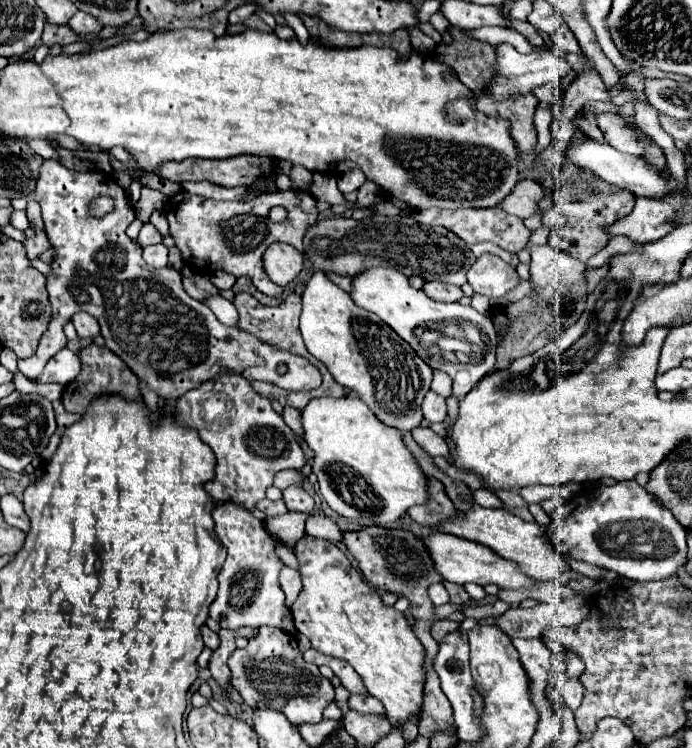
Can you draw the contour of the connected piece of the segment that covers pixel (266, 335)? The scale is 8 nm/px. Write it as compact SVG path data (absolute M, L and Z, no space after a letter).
M292 292L286 296L286 300L280 304L280 306L264 306L260 304L254 296L250 294L238 294L234 296L232 304L236 306L238 310L238 326L242 330L248 330L250 334L256 334L258 338L262 338L264 342L272 342L272 344L280 344L282 350L288 350L288 352L294 352L294 354L300 354L304 356L306 352L306 346L302 342L302 336L300 336L300 330L298 330L298 318L300 318L300 312L302 312L302 296Z

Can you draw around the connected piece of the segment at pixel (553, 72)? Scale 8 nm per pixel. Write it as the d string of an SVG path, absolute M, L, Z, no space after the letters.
M500 44L496 60L498 60L498 74L494 76L490 84L490 94L496 100L506 100L508 96L528 94L536 86L542 86L546 82L558 82L560 78L568 76L572 70L572 66L566 60L566 52L560 48L546 48L546 50L532 52L532 54L520 54L510 44Z

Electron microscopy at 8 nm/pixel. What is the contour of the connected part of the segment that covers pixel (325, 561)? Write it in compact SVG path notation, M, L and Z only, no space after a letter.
M304 536L296 542L294 554L300 562L304 584L298 600L290 608L296 630L312 642L314 650L348 662L360 674L366 690L384 704L394 728L402 728L412 716L420 718L426 684L426 650L408 626L404 614L382 604L380 594L364 582L334 542Z

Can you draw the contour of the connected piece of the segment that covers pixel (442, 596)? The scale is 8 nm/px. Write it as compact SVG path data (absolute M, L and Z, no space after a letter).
M442 582L432 584L432 586L428 588L428 596L430 596L430 600L432 600L436 606L440 606L440 604L446 604L446 602L448 602L448 592L446 592L446 588L444 588L444 584L442 584Z

